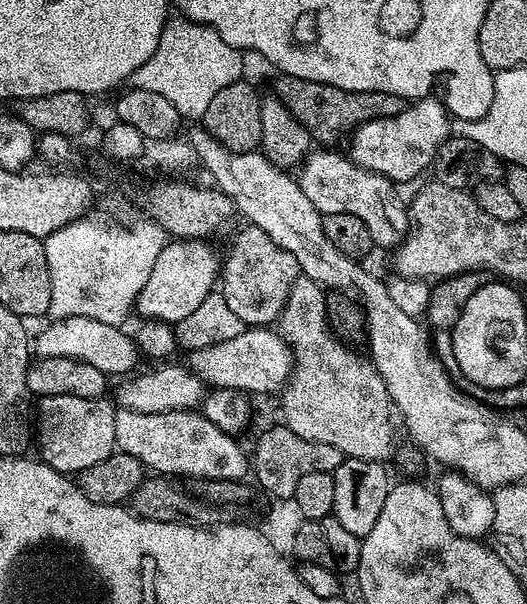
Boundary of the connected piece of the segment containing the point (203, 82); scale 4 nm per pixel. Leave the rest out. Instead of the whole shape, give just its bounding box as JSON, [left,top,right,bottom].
[127,17,242,121]

